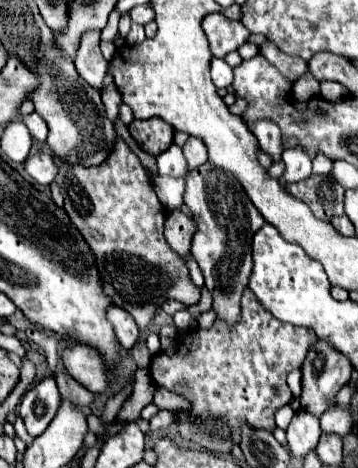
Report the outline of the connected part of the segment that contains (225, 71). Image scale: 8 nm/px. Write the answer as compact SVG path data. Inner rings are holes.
M212 56L210 72L212 72L212 82L216 88L228 88L232 84L232 68L222 58Z

